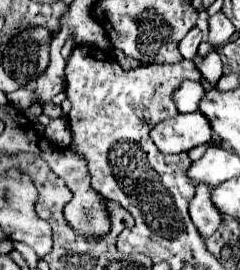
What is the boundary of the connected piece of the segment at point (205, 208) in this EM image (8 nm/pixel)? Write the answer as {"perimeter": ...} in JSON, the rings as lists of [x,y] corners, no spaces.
{"perimeter":[[[200,184],[196,188],[196,196],[190,202],[190,218],[198,226],[202,238],[212,236],[224,222],[224,216],[220,216],[218,210],[214,210],[214,202],[210,202],[210,194],[212,194],[210,186]]]}

